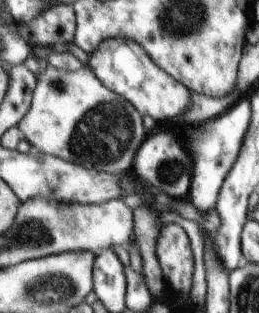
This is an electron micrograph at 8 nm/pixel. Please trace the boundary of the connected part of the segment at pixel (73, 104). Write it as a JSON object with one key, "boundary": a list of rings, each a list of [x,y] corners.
{"boundary":[[[47,61],[45,62],[41,63],[43,71],[36,75],[31,105],[17,125],[23,134],[22,139],[28,141],[33,146],[33,150],[39,153],[54,155],[65,161],[77,163],[81,167],[118,176],[121,176],[123,171],[131,169],[131,161],[138,155],[138,149],[142,147],[145,139],[145,127],[141,123],[141,115],[137,113],[138,109],[135,109],[135,106],[131,105],[122,94],[107,89],[90,67],[85,66],[83,69],[68,72],[55,69]]]}

